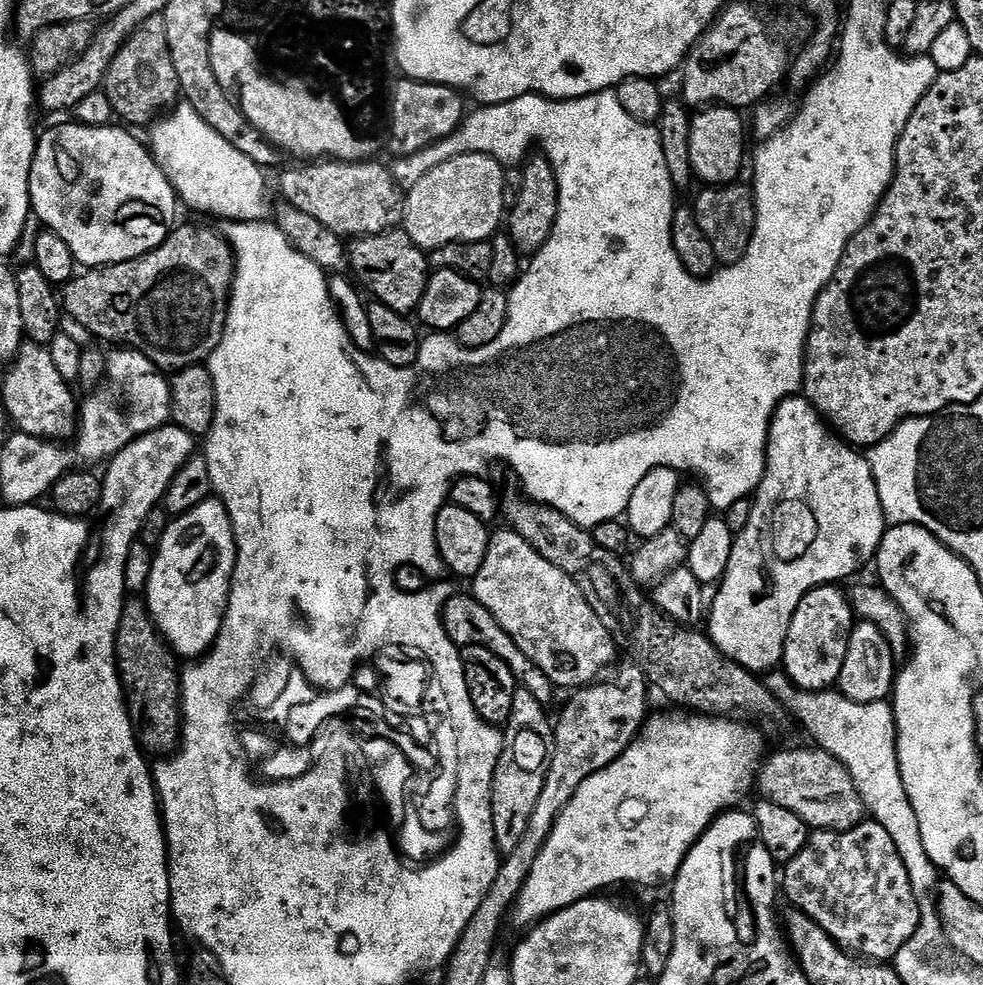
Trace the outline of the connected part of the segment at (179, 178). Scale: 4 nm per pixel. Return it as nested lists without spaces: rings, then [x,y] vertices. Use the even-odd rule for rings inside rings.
[[[187,102],[177,103],[171,111],[161,115],[151,128],[152,156],[183,203],[185,200],[196,212],[205,212],[208,216],[221,216],[221,221],[224,222],[264,222],[269,219],[268,188],[264,185],[265,169],[250,162],[246,154],[234,150],[234,146],[230,146],[230,142],[226,142],[222,134],[210,130],[210,126],[206,126],[206,122],[198,118],[194,106]]]

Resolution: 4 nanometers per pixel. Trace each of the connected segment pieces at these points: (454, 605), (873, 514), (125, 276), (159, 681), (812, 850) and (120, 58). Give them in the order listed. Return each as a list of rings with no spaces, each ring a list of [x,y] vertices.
[[[471,594],[449,595],[447,602],[439,609],[439,614],[440,622],[444,625],[450,642],[454,642],[457,648],[486,646],[486,650],[498,654],[498,658],[502,658],[502,662],[506,662],[506,666],[510,666],[519,687],[530,690],[530,694],[534,694],[534,698],[538,698],[540,704],[551,705],[554,685],[548,681],[548,675],[533,660],[526,658],[526,654],[522,654],[522,650],[513,642],[510,634],[506,634],[506,630],[502,630],[502,626],[498,626],[494,614],[490,614],[490,610],[486,610],[486,606],[482,606],[482,602],[478,602],[475,596]]]
[[[803,395],[787,396],[776,408],[772,415],[772,422],[768,426],[768,464],[764,467],[764,477],[759,488],[754,493],[754,503],[750,520],[746,528],[734,536],[730,562],[726,566],[724,579],[719,581],[715,589],[716,597],[711,597],[710,611],[706,616],[706,635],[712,641],[713,646],[726,658],[733,660],[748,672],[765,674],[771,668],[779,669],[784,659],[784,647],[786,646],[786,634],[790,630],[790,622],[794,618],[794,610],[798,610],[798,602],[810,590],[820,588],[823,584],[839,585],[840,580],[852,576],[863,564],[873,563],[876,551],[880,549],[880,543],[886,531],[886,521],[882,510],[882,498],[878,498],[878,486],[874,482],[872,467],[867,455],[857,450],[853,445],[845,442],[829,425],[823,416]]]
[[[184,224],[173,227],[168,233],[168,237],[162,242],[162,246],[158,246],[154,250],[150,250],[146,254],[142,254],[133,260],[126,262],[118,262],[117,264],[105,264],[103,268],[89,268],[81,271],[72,277],[62,288],[62,308],[68,316],[76,324],[81,324],[86,331],[92,336],[97,336],[100,340],[109,340],[110,343],[116,344],[112,346],[123,346],[125,349],[133,352],[141,352],[146,358],[150,358],[150,362],[154,362],[154,366],[161,370],[179,370],[189,368],[191,364],[204,364],[208,355],[218,346],[218,342],[224,333],[226,326],[226,318],[228,317],[228,306],[232,299],[232,281],[236,279],[236,257],[228,241],[224,239],[219,231],[216,232],[212,228],[203,228],[200,224]]]
[[[140,598],[125,599],[116,631],[116,671],[120,673],[132,729],[141,749],[148,754],[172,754],[181,743],[182,668],[176,663],[178,657],[157,630],[147,603]]]
[[[865,818],[845,832],[816,830],[809,835],[802,852],[782,868],[782,892],[788,895],[791,907],[804,912],[845,952],[873,962],[895,961],[898,950],[914,938],[920,925],[920,903],[910,886],[910,874],[894,838],[886,834],[886,826]]]
[[[163,15],[142,22],[142,26],[120,47],[104,72],[102,91],[110,98],[113,113],[119,119],[121,116],[125,120],[121,121],[128,126],[147,125],[169,106],[177,103],[180,83],[178,74],[174,74],[174,58],[170,58],[170,42],[166,42],[166,22]]]

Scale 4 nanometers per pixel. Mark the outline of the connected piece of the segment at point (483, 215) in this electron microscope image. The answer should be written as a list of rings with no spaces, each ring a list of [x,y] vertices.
[[[464,152],[458,158],[450,158],[434,166],[434,170],[426,174],[426,178],[420,179],[415,186],[407,189],[404,196],[402,230],[419,248],[425,250],[441,248],[447,244],[473,244],[479,240],[491,241],[492,237],[497,235],[499,228],[496,227],[499,224],[501,227],[506,216],[504,168],[505,165],[493,156],[473,152]]]

